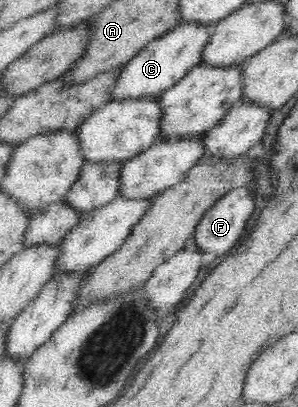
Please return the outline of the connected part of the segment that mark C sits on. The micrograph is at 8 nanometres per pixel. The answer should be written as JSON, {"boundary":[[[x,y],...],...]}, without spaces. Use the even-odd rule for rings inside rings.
{"boundary":[[[196,23],[178,24],[157,39],[150,41],[129,61],[126,61],[114,77],[114,84],[108,91],[108,101],[125,99],[146,99],[159,97],[161,92],[177,83],[191,68],[200,62],[201,48],[206,44],[211,27]]]}

